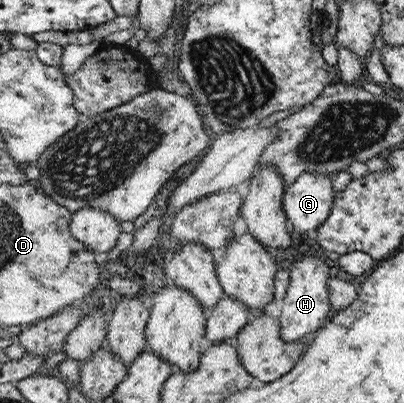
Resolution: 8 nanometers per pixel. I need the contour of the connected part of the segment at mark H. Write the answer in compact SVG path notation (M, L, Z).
M306 254L294 260L287 272L289 273L289 285L282 298L283 308L279 317L280 334L283 341L294 342L306 336L308 332L316 331L322 324L322 320L330 314L330 308L333 307L328 304L328 278L330 278L328 272L330 270L319 256Z

